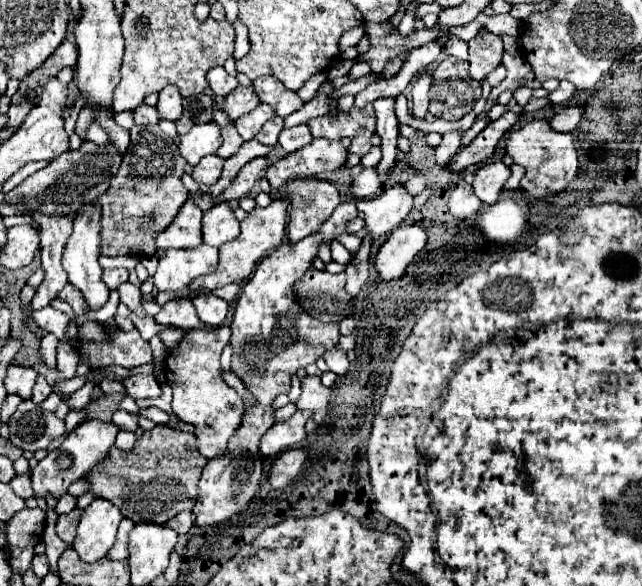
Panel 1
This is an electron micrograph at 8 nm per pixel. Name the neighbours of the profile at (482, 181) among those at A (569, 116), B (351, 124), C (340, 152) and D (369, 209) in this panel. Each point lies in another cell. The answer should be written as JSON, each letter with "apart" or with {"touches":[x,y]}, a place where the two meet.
{"A":"apart","B":"apart","C":"apart","D":"apart"}

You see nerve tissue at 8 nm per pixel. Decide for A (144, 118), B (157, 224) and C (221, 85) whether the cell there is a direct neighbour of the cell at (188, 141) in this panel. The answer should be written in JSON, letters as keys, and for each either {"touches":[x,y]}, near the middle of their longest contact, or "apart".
{"A":"apart","B":{"touches":[181,153]},"C":"apart"}

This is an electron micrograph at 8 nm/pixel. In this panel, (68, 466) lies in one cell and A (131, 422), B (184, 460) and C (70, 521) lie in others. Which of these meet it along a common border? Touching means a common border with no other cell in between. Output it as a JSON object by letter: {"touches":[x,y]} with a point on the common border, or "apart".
{"A":{"touches":[115,425]},"B":{"touches":[101,462]},"C":"apart"}

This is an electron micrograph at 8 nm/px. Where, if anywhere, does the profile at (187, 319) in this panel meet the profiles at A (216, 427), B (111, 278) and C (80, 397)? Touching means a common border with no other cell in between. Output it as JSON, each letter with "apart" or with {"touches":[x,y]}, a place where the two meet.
{"A":{"touches":[198,328]},"B":"apart","C":"apart"}

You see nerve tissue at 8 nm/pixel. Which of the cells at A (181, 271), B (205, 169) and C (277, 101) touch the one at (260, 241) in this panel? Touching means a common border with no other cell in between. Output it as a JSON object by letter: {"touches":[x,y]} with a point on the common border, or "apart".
{"A":{"touches":[212,271]},"B":"apart","C":"apart"}

